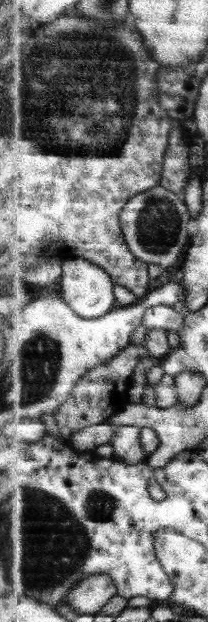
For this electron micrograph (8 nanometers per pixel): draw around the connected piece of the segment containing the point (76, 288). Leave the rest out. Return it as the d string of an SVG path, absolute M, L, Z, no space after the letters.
M71 258L63 261L63 278L59 292L64 301L80 316L98 319L117 307L115 300L115 282L102 267L86 258Z

